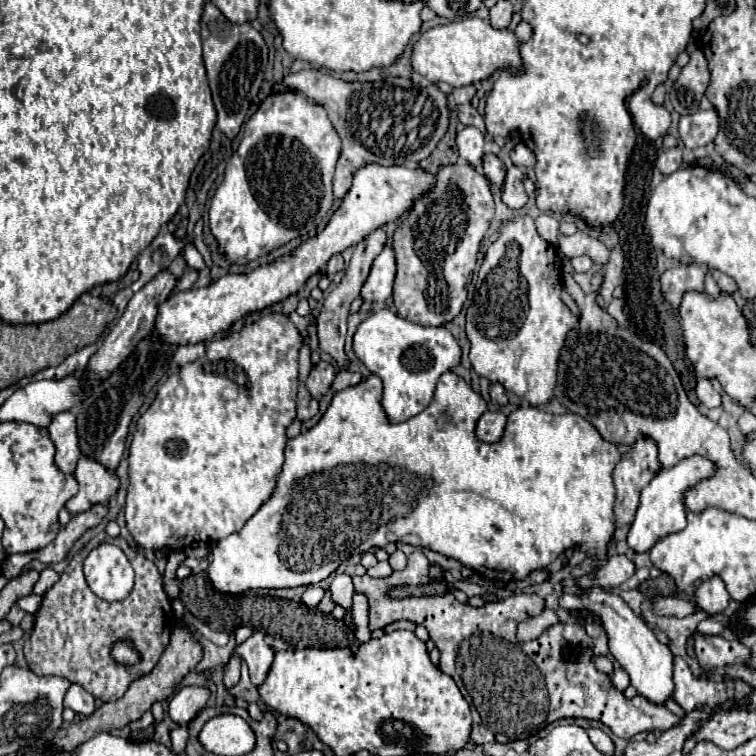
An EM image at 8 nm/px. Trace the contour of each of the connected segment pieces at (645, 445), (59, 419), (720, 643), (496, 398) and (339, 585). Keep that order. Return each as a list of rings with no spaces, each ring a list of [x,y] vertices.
[[[638,436],[612,472],[616,486],[616,526],[624,526],[634,520],[640,506],[640,492],[660,472],[660,468],[656,442],[650,436]]]
[[[72,410],[60,412],[48,426],[52,442],[56,444],[56,466],[66,474],[76,470],[78,458],[82,456],[76,432],[76,414]]]
[[[694,632],[696,644],[696,656],[702,666],[702,670],[716,670],[722,666],[732,666],[732,664],[744,664],[750,660],[750,650],[738,640],[726,640],[722,636],[708,636],[704,638],[702,634]]]
[[[490,384],[490,400],[492,402],[498,402],[500,406],[504,406],[504,404],[508,404],[508,396],[506,396],[506,390],[504,390],[504,386],[502,384]]]
[[[340,574],[340,576],[336,576],[336,578],[332,580],[332,584],[330,584],[330,592],[332,592],[334,602],[336,602],[336,604],[340,604],[340,606],[344,606],[344,608],[348,610],[348,618],[346,618],[346,622],[348,622],[350,630],[354,630],[354,626],[352,626],[352,616],[350,616],[352,594],[354,594],[352,576],[348,576],[348,574]]]

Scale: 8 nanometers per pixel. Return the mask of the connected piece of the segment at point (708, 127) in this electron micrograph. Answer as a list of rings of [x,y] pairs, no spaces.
[[[714,108],[680,116],[678,136],[686,148],[706,146],[714,142],[716,134],[718,134],[718,114]]]

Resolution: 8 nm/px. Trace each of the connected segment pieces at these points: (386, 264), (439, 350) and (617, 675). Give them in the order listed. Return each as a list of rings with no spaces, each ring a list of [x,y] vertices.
[[[386,246],[382,254],[376,256],[370,276],[362,286],[362,298],[366,302],[384,302],[386,298],[392,296],[392,284],[396,276],[396,258],[394,258],[394,248]]]
[[[390,310],[372,312],[360,322],[354,334],[354,354],[386,384],[382,408],[392,424],[404,422],[422,412],[432,400],[432,390],[438,378],[460,364],[460,346],[444,326],[420,326]]]
[[[616,666],[616,668],[614,668],[614,672],[612,672],[610,680],[612,680],[614,688],[616,688],[616,690],[620,690],[620,692],[624,692],[624,690],[626,690],[626,686],[630,684],[628,674],[626,674],[626,672],[624,672],[624,668],[620,668],[620,666]]]

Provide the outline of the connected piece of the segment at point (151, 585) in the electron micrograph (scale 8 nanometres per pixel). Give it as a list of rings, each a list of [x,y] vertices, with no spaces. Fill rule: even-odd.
[[[100,532],[72,558],[60,580],[44,594],[44,600],[36,614],[34,630],[24,644],[24,656],[30,670],[38,676],[66,676],[70,682],[84,686],[94,698],[112,702],[124,696],[134,678],[148,674],[158,664],[174,626],[176,616],[164,592],[162,574],[158,572],[156,564],[138,554],[138,550],[130,548],[124,538],[112,540],[106,536],[106,532]],[[108,540],[124,550],[136,572],[134,590],[122,602],[106,602],[98,598],[88,588],[82,572],[84,558],[90,554],[90,550]],[[118,638],[130,638],[134,642],[134,646],[142,654],[142,660],[138,664],[120,666],[110,658],[110,648]]]

